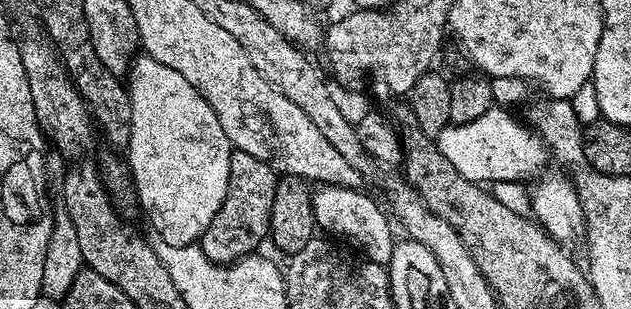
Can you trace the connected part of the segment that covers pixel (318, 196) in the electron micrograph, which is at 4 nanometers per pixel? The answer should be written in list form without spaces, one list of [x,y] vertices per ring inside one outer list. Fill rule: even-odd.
[[[324,185],[318,191],[320,192],[316,191],[311,196],[315,226],[321,232],[329,231],[329,233],[324,232],[329,236],[337,235],[337,237],[332,236],[337,240],[345,239],[345,241],[340,240],[345,244],[353,243],[353,245],[348,245],[362,253],[363,258],[369,259],[372,263],[387,264],[388,258],[392,255],[394,238],[392,239],[393,224],[390,222],[385,208],[380,208],[370,196],[364,195],[363,190]]]

